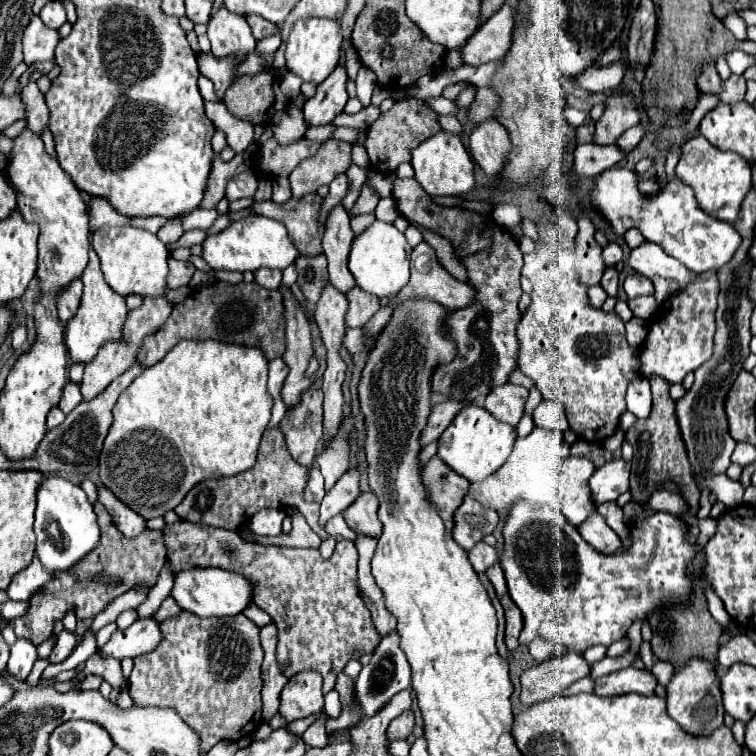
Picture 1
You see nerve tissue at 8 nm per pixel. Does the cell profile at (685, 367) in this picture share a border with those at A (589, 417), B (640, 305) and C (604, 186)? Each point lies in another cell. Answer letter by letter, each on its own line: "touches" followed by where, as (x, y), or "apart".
A: touches (638, 361)
B: touches (655, 313)
C: touches (705, 271)

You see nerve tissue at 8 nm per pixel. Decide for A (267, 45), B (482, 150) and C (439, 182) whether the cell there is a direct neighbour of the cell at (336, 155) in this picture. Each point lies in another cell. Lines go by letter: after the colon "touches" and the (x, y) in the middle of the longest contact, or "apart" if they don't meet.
A: apart
B: apart
C: apart

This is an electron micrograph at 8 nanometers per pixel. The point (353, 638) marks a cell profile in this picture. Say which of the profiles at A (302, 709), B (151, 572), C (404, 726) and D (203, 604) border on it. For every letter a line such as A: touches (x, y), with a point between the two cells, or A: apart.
A: touches (313, 670)
B: touches (164, 545)
C: apart
D: touches (223, 569)

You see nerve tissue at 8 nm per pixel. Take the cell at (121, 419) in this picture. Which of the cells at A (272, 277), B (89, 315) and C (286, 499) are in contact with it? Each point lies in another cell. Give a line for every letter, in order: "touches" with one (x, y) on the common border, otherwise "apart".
A: apart
B: apart
C: touches (226, 476)

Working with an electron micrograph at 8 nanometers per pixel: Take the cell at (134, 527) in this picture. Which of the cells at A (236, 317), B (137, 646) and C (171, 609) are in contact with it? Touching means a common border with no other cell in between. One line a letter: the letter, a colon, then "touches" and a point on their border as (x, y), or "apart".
A: apart
B: apart
C: apart

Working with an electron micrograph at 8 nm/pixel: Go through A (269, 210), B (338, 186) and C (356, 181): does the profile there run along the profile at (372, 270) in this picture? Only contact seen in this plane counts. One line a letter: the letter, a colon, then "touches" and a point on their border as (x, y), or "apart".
A: apart
B: apart
C: apart

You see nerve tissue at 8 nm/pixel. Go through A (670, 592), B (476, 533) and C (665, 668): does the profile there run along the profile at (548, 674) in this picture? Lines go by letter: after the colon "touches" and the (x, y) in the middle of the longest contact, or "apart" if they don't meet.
A: touches (575, 651)
B: apart
C: apart

